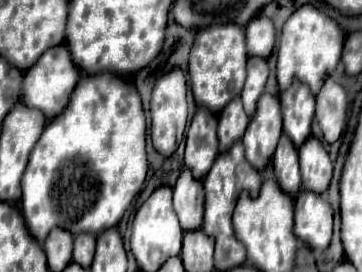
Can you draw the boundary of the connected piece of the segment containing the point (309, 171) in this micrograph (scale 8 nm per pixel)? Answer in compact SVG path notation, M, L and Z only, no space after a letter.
M309 138L299 148L299 164L303 176L303 188L315 194L327 192L333 176L333 162L317 138Z

